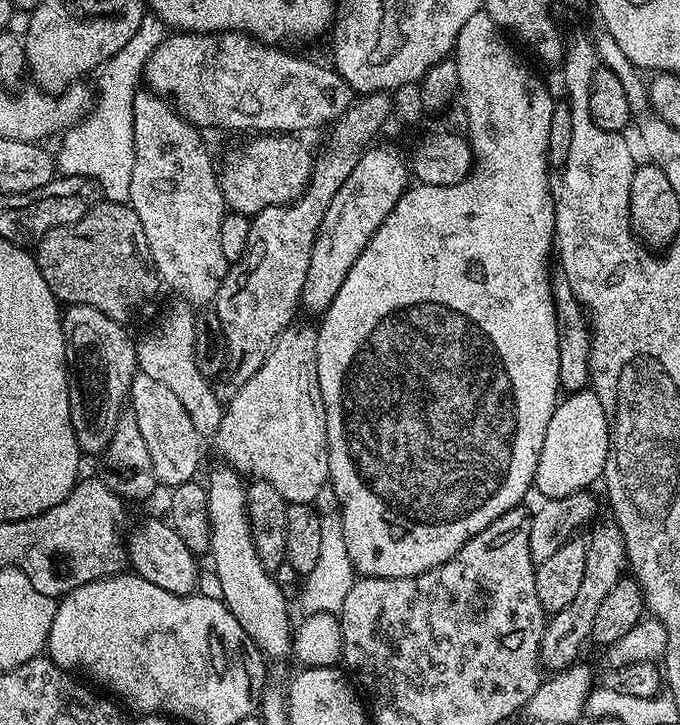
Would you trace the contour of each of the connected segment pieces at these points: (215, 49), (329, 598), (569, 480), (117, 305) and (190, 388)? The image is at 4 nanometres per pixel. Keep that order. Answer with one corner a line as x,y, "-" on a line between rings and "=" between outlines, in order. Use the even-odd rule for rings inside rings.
181,32
169,35
150,54
144,63
142,73
143,83
158,96
167,98
174,105
180,115
185,116
191,124
195,124
201,130
207,128
253,128
251,131
256,134
304,134
307,128
316,128
319,124
327,125
329,121
340,115
354,99
354,90
347,84
335,67
327,66
323,68
320,64
315,64
312,60
307,60
304,56
291,56
288,52
283,52
280,48
268,48
267,43
253,38
247,32
=
331,486
318,490
314,501
316,513
322,522
322,551
318,554
318,563
303,577
304,589
300,592
300,600
304,603
304,612
339,613
340,607
346,602
346,594
350,594
352,583
358,578
358,573
352,567
352,555
344,533
344,519
340,509
340,499
=
590,388
567,393
553,410
543,436
533,485
545,499
564,498
603,477
611,440
610,421
601,400
=
101,203
92,204
83,216
77,216
69,224
49,228
34,244
34,259
46,286
50,286
57,301
68,306
94,306
94,310
102,310
102,314
106,314
111,320
124,322
131,312
138,311
155,294
158,277
149,257
142,251
147,249
148,243
136,211
127,203
=
182,298
165,310
156,326
149,332
148,338
137,343
137,360
141,375
162,382
168,390
178,397
178,402
186,409
190,422
201,439
215,437
221,426
223,403
219,402
213,388
200,370
196,355
198,337
196,337
196,320
193,307

